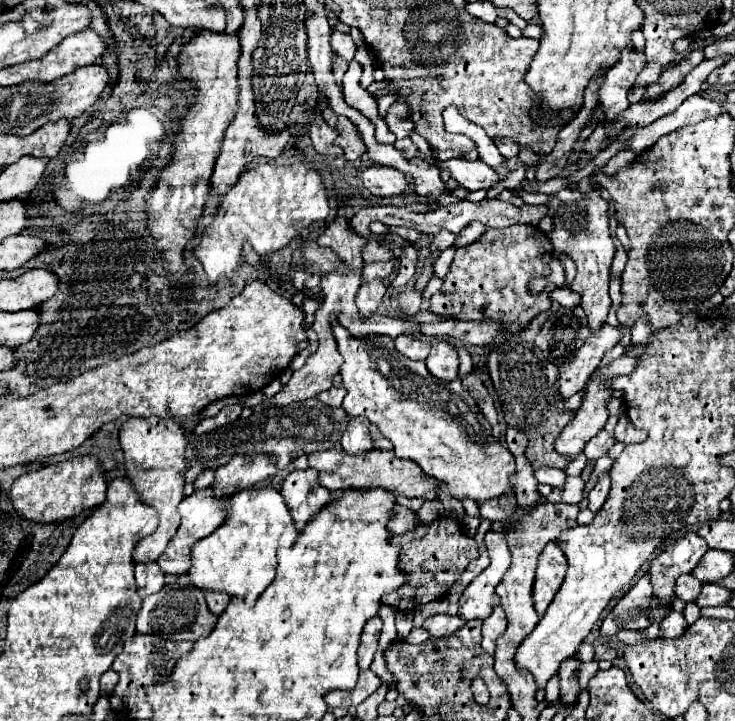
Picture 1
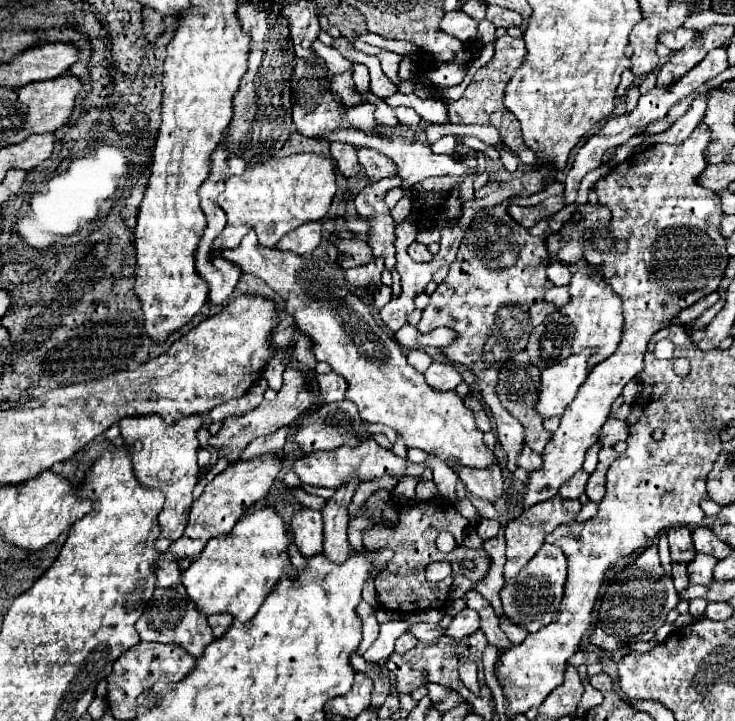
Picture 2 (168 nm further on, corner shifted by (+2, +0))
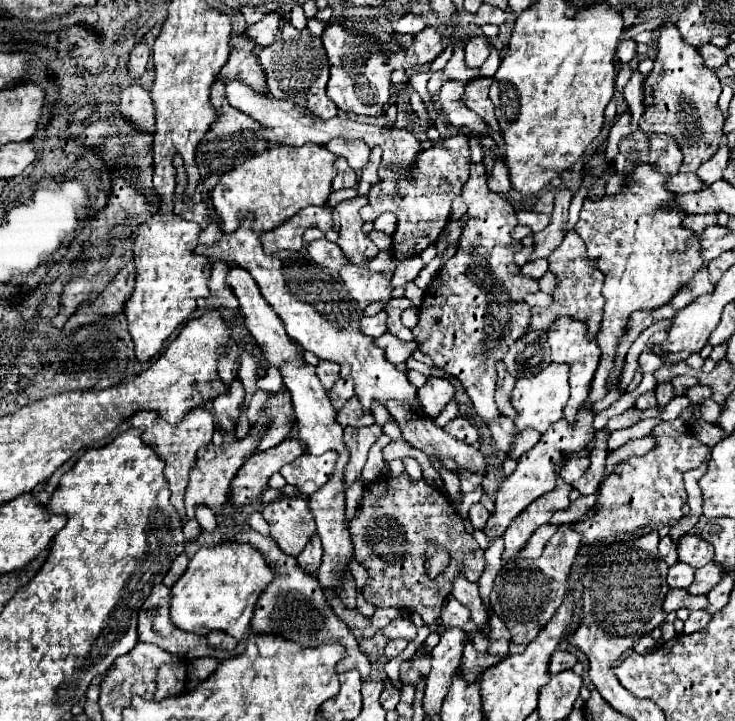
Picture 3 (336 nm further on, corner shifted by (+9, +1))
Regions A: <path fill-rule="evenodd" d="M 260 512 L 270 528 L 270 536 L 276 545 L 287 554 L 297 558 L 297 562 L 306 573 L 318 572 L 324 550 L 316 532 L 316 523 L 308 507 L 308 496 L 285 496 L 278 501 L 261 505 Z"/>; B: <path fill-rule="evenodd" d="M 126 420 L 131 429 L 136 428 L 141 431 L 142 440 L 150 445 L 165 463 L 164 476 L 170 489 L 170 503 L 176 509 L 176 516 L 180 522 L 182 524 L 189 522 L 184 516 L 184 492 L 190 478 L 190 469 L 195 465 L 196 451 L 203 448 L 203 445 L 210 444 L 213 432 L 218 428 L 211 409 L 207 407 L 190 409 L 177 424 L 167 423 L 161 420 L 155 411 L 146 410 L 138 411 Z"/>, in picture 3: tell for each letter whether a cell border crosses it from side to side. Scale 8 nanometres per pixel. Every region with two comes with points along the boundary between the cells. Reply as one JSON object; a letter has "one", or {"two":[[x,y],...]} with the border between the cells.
{"A":{"two":[[315,531],[305,544],[296,557]]},"B":"one"}

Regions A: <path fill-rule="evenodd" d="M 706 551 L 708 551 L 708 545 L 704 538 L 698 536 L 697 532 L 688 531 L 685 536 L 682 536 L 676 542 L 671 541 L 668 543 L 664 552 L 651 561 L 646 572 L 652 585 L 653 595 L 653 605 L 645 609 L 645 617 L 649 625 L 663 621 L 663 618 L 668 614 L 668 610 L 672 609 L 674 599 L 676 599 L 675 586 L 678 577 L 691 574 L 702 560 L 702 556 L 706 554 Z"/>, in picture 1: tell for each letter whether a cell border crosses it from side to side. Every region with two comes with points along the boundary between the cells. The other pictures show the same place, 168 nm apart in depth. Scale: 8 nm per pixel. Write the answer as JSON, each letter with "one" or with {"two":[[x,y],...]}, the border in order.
{"A":"one"}

